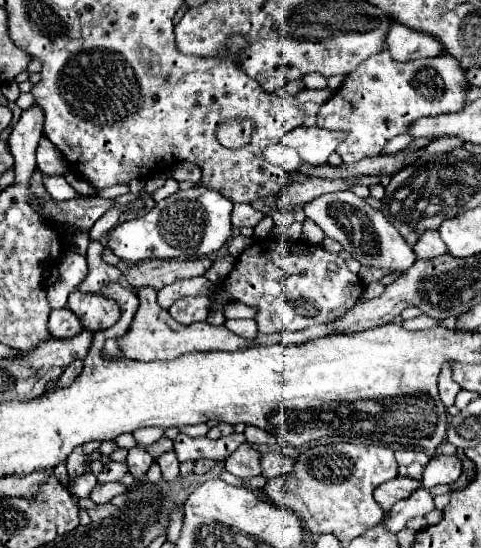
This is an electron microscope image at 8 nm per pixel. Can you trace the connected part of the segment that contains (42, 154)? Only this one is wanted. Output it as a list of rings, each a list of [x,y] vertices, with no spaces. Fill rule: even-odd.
[[[44,137],[40,139],[36,157],[38,157],[38,171],[42,175],[66,175],[68,163],[60,155],[60,151],[56,151],[56,147],[52,147],[52,143],[48,143],[48,139],[44,139]]]

